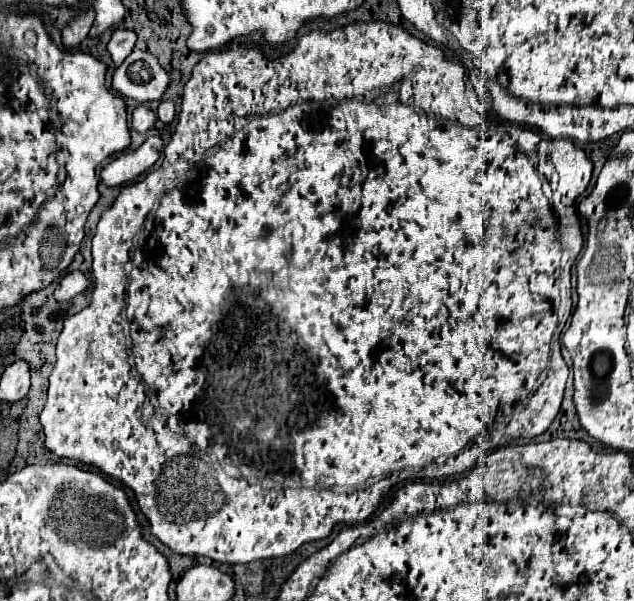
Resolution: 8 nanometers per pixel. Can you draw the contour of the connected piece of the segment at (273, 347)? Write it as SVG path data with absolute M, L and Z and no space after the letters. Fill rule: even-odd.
M356 22L330 32L320 28L310 30L296 42L294 50L282 58L266 58L264 52L252 42L232 43L226 50L210 52L194 66L192 78L186 82L176 132L164 150L164 162L158 172L150 172L142 180L122 186L118 200L114 200L114 204L100 216L96 234L92 238L94 292L90 304L64 320L64 330L56 344L58 360L50 376L48 400L40 414L46 434L46 448L58 458L76 458L82 464L96 466L98 470L132 488L140 510L148 518L150 534L166 544L172 552L208 556L214 562L226 564L248 564L252 560L286 556L306 542L326 538L338 522L364 522L384 502L394 486L406 480L444 480L460 476L476 466L478 458L484 456L484 448L492 450L498 448L500 442L504 444L518 438L534 438L546 432L560 410L569 367L561 354L562 333L555 333L559 324L558 306L562 304L562 292L571 293L571 268L578 250L582 248L582 232L574 202L586 190L590 176L590 158L570 140L548 140L540 134L536 140L536 132L518 124L510 124L508 134L508 124L493 123L472 112L464 88L464 68L460 64L448 62L442 50L428 46L426 42L408 34L402 26L394 26L390 22ZM300 80L304 80L304 88L292 96L292 108L272 116L256 116L256 120L246 120L252 118L252 112L256 112L260 104L264 104L264 92L284 92L284 88L296 88ZM304 100L325 102L302 104ZM218 144L222 146L216 150L216 154L204 158L204 154ZM182 174L186 174L184 180L168 190L166 184ZM544 180L546 194L542 190ZM136 232L142 233L142 236L134 240L136 248L132 252L134 256L130 258L130 244ZM128 260L132 262L128 284L128 320L132 324L130 338L132 354L136 356L136 370L142 379L128 364L130 352L126 348L124 336L127 321L124 296L127 276L124 264ZM233 285L239 288L247 285L259 287L260 292L233 292ZM208 344L212 350L216 350L208 350L206 354L208 364L212 354L212 376L218 378L218 388L220 376L224 376L224 390L230 390L230 396L220 390L220 404L216 404L216 396L212 396L212 392L216 392L214 378L208 376L208 372L202 372L204 351L207 351ZM170 415L180 420L180 428L192 440L204 440L208 448L217 446L216 462L200 456L194 448L190 448L190 440L184 434L176 434L166 426ZM296 416L302 416L300 428L296 428Z

